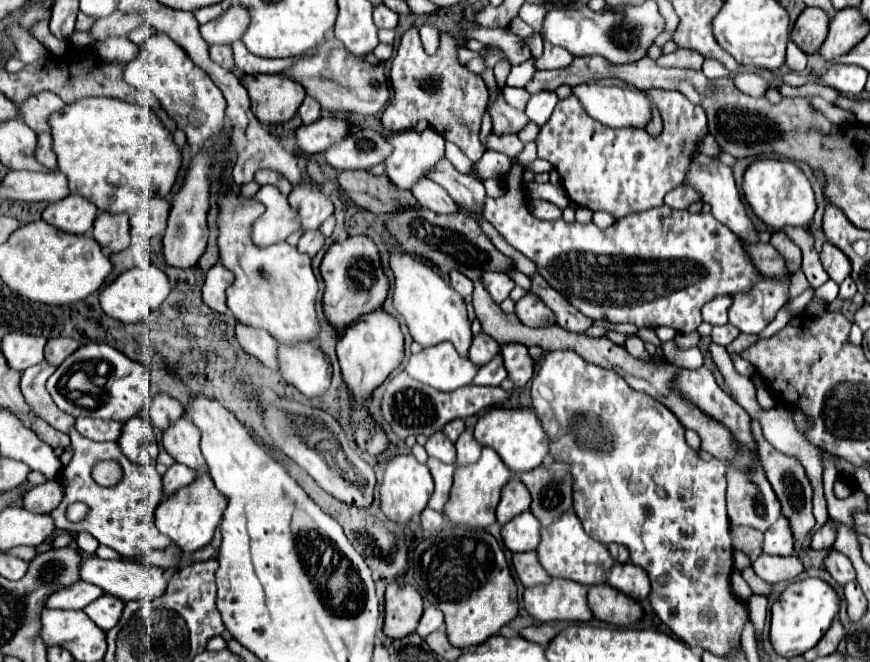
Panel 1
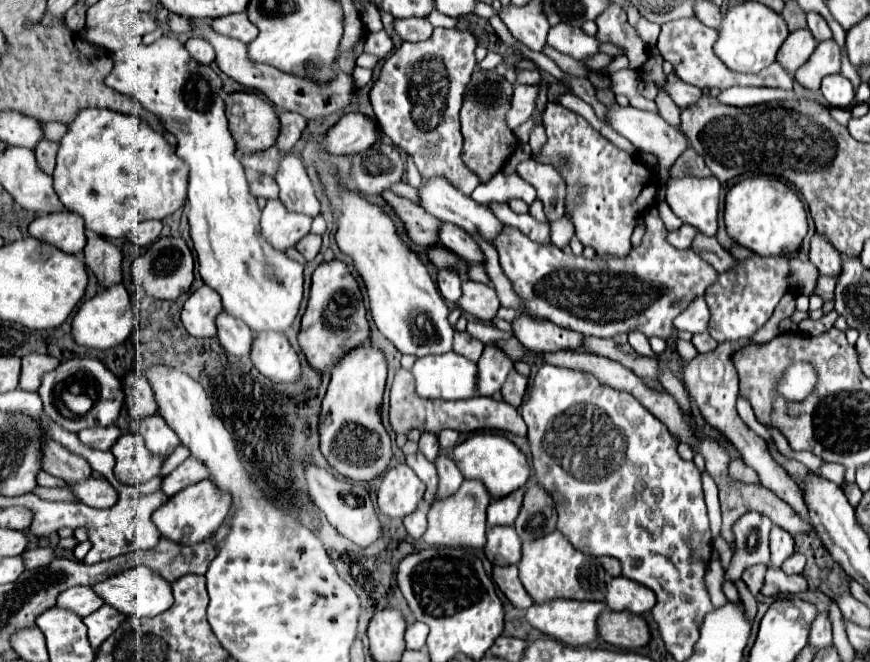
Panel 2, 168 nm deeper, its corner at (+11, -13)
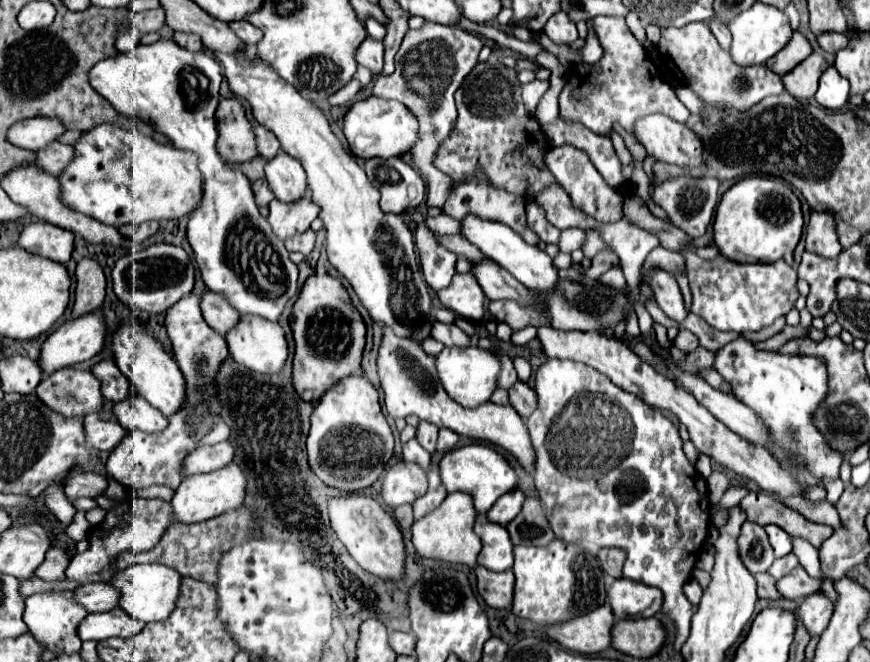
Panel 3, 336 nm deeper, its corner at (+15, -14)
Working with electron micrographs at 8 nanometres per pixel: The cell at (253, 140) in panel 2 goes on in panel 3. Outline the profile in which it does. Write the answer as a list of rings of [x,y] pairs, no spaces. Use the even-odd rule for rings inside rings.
[[[222,99],[216,109],[216,119],[220,127],[216,147],[226,163],[238,165],[258,155],[256,133],[246,115],[246,107],[240,103],[240,99]]]

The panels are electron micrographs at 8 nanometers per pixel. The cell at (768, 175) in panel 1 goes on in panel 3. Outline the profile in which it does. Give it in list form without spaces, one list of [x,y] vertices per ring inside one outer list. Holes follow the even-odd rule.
[[[750,177],[734,183],[724,195],[716,211],[714,219],[714,243],[720,249],[720,255],[732,259],[732,261],[742,261],[742,263],[756,263],[756,261],[778,261],[786,253],[792,253],[794,247],[800,241],[804,227],[802,219],[802,209],[800,209],[800,199],[792,191],[792,187],[784,181],[774,181],[774,179],[760,179],[760,177]]]

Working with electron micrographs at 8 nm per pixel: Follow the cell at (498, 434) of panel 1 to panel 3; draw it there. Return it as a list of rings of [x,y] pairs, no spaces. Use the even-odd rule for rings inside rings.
[[[472,443],[448,451],[440,461],[440,475],[448,493],[468,491],[474,497],[474,507],[478,513],[486,513],[496,503],[498,497],[514,489],[518,483],[518,475],[510,467],[506,457],[498,453],[494,447],[480,445],[480,443]]]

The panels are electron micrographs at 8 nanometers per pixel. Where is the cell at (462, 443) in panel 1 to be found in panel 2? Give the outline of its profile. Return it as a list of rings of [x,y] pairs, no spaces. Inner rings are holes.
[[[440,454],[436,460],[436,470],[438,470],[438,490],[436,490],[436,500],[442,500],[442,498],[448,498],[450,494],[454,494],[460,484],[464,482],[460,470],[456,468],[456,464],[452,462],[450,456],[446,454]]]

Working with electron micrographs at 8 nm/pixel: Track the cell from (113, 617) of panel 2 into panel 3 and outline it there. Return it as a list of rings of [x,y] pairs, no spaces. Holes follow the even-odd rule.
[[[120,607],[104,613],[90,613],[82,619],[78,633],[82,641],[104,641],[110,637],[132,637],[144,629],[144,623],[132,619]]]

